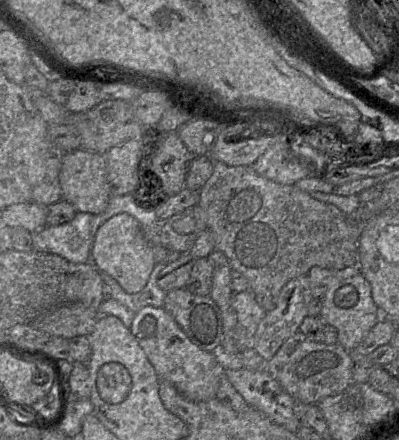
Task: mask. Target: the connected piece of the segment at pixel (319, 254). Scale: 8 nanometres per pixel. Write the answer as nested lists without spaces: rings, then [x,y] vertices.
[[[214,161],[214,171],[204,186],[199,190],[198,205],[206,213],[206,229],[210,231],[215,242],[215,249],[222,252],[228,259],[233,271],[242,274],[249,282],[249,290],[255,296],[257,303],[269,312],[274,309],[281,289],[292,279],[307,275],[311,268],[320,267],[332,271],[342,270],[351,266],[358,266],[358,242],[362,228],[354,228],[347,222],[346,214],[333,204],[324,203],[310,196],[293,185],[276,183],[258,174],[251,166],[229,166],[221,161]]]

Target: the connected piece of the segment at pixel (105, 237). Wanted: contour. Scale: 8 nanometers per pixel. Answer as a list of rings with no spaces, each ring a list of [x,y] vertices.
[[[128,213],[116,214],[98,228],[92,242],[91,256],[96,267],[112,277],[129,294],[139,293],[145,288],[155,266],[153,246],[144,238],[141,223]]]

